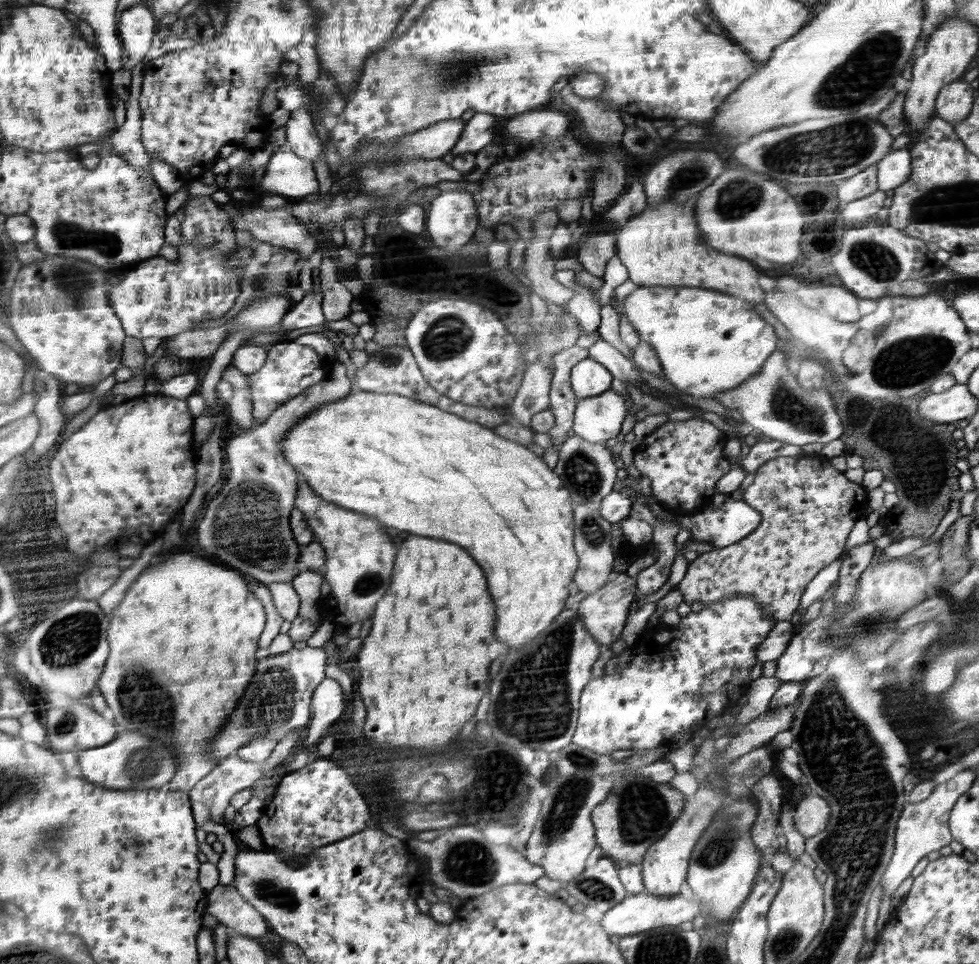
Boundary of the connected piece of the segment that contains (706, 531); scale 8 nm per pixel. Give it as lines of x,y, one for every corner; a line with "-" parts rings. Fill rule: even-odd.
727,496
722,506
679,518
681,528
690,530
696,543
710,543
714,549
738,543
762,522
762,515
744,500

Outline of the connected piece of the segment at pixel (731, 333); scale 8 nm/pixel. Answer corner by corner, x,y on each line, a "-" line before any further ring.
638,286
624,299
623,307
640,340
645,340
656,351
662,375
686,394
694,394
694,388
700,390
696,392
698,396
712,397
716,392
736,388
746,378
760,372
761,366
765,364
764,360
772,356
779,340
772,325
766,324
748,301
717,290
691,286

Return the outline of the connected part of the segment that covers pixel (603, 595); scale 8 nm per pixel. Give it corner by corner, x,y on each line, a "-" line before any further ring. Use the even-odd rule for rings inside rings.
626,572
619,573
597,592
589,594
579,602
578,610
582,623
586,624
585,629
593,635
594,639
597,639
597,643
603,648
607,648
621,638
621,632
624,630
626,620
628,620
628,612
633,600
637,598
636,590
637,579
630,577

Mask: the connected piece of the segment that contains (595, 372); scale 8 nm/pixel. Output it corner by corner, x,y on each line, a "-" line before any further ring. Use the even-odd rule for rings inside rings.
588,356
572,367
570,375
571,389
578,401
604,393
611,388
612,380
613,374
602,363

